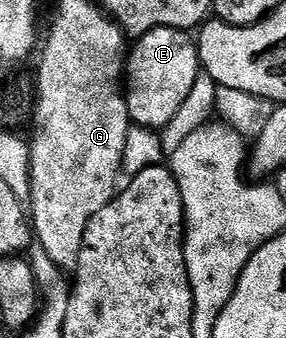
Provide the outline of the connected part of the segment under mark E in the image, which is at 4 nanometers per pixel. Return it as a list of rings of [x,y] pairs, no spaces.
[[[156,27],[143,33],[127,57],[124,91],[131,121],[144,128],[160,130],[172,120],[184,104],[192,85],[200,75],[195,39],[185,30]]]

